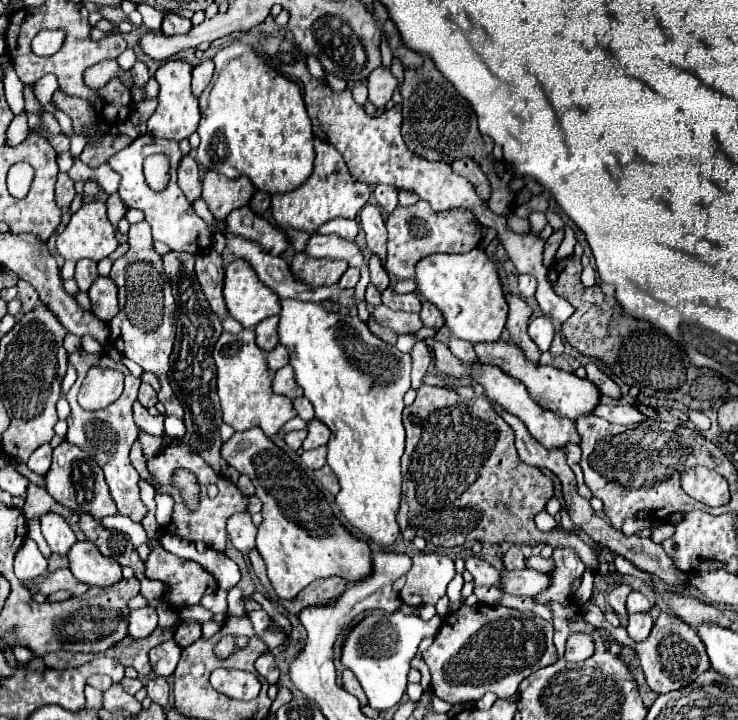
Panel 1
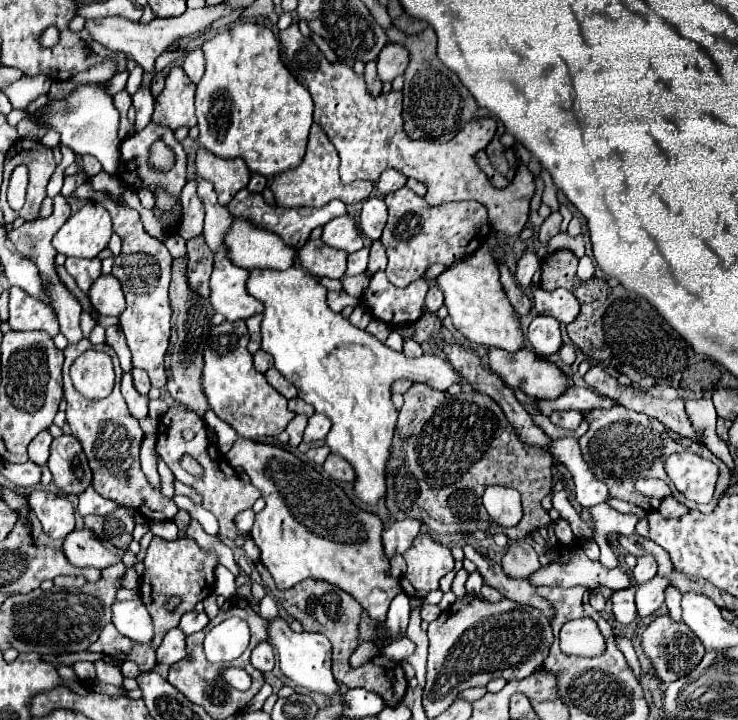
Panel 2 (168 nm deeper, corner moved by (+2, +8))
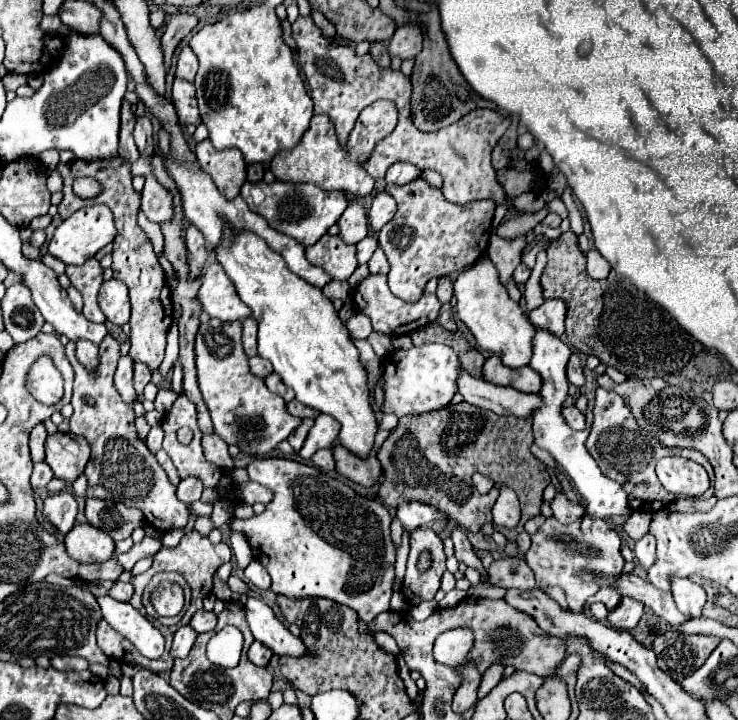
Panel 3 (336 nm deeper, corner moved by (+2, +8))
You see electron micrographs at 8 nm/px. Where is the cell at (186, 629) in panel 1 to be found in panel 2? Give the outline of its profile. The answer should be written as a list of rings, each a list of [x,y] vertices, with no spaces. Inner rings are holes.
[[[192,610],[192,612],[188,612],[188,614],[182,616],[182,620],[180,620],[180,630],[182,630],[186,636],[190,636],[190,634],[194,634],[194,632],[204,630],[204,628],[208,626],[208,622],[210,622],[210,618],[206,616],[206,612],[196,612],[196,610]]]

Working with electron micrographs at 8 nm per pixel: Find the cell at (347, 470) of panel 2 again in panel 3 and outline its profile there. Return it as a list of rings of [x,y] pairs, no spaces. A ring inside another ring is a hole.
[[[378,430],[376,434],[376,448],[372,452],[372,456],[368,460],[360,460],[358,456],[350,454],[346,448],[342,448],[340,444],[334,446],[334,460],[336,460],[336,472],[342,474],[344,478],[360,484],[360,486],[372,486],[376,484],[382,468],[380,462],[376,460],[376,452],[382,446],[382,442],[388,438],[390,432],[386,430]]]

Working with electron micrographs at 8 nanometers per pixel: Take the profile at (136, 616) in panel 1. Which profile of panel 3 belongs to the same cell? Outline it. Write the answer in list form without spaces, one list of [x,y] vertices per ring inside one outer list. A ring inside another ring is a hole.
[[[100,596],[98,604],[102,608],[104,620],[128,638],[140,653],[149,659],[158,659],[165,649],[165,639],[160,630],[148,622],[132,604],[118,602],[110,596]]]

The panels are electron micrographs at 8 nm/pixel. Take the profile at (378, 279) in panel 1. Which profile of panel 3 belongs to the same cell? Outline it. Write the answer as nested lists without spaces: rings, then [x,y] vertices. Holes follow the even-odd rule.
[[[380,246],[376,248],[374,256],[370,258],[368,268],[370,268],[372,274],[388,274],[388,260],[386,260],[386,254],[384,254],[384,250]]]

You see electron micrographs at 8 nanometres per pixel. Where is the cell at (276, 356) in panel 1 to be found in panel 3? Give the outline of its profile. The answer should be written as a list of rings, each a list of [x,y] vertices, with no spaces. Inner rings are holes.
[[[254,356],[254,358],[250,358],[250,370],[252,370],[256,376],[266,378],[268,374],[272,374],[272,364],[270,364],[268,360],[260,358],[260,356]]]

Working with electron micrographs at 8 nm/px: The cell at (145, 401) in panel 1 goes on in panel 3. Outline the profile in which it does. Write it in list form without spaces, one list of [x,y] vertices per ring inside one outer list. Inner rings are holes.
[[[136,362],[134,364],[134,388],[138,394],[142,394],[144,386],[150,382],[150,378],[152,378],[152,374],[150,374],[148,366],[144,366],[142,362]]]

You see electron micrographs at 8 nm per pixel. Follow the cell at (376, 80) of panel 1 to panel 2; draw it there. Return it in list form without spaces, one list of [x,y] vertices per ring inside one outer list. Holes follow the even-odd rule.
[[[388,42],[384,50],[378,54],[376,62],[378,62],[378,76],[382,78],[382,82],[392,82],[396,76],[400,76],[406,70],[410,58],[404,46]]]

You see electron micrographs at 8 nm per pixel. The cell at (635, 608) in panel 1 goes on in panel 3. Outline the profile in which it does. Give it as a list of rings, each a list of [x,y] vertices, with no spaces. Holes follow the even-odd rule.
[[[646,534],[642,540],[638,540],[634,554],[636,554],[640,566],[644,570],[648,570],[652,566],[652,562],[656,562],[656,540],[654,540],[654,536]]]

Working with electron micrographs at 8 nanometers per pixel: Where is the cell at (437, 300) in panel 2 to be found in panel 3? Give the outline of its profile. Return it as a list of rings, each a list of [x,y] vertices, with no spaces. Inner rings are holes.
[[[442,276],[442,278],[438,280],[438,290],[436,290],[436,294],[438,294],[438,300],[440,300],[442,304],[450,302],[450,298],[452,298],[452,280],[450,280],[450,276]]]

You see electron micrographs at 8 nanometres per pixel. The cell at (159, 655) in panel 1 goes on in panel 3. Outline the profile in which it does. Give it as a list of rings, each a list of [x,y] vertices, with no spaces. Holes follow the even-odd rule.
[[[182,626],[176,630],[174,634],[174,642],[172,642],[172,648],[170,648],[170,654],[172,658],[186,658],[194,640],[196,640],[196,632],[190,628],[190,626]]]

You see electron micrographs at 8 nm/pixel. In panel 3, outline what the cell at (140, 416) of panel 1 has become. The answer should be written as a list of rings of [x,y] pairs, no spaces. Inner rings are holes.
[[[122,356],[116,368],[116,376],[114,376],[114,386],[120,392],[122,400],[128,402],[128,406],[134,406],[134,402],[138,400],[138,394],[132,386],[132,366],[134,362],[128,356]]]

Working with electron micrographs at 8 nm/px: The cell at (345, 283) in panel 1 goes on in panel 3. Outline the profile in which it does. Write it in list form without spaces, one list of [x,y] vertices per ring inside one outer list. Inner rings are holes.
[[[366,236],[362,242],[358,242],[358,244],[356,244],[356,250],[358,250],[358,252],[356,252],[358,264],[366,264],[366,262],[370,260],[370,256],[374,254],[376,246],[378,246],[378,240],[372,238],[372,236]]]

